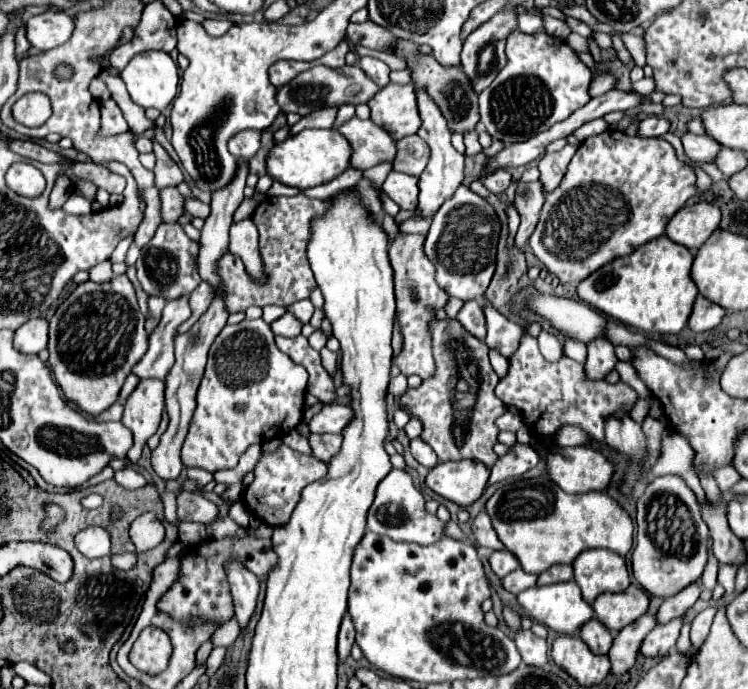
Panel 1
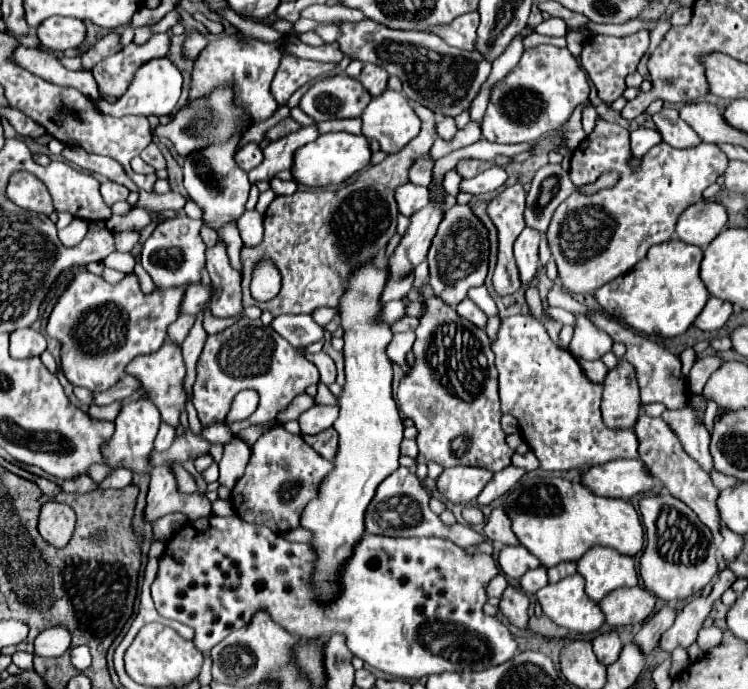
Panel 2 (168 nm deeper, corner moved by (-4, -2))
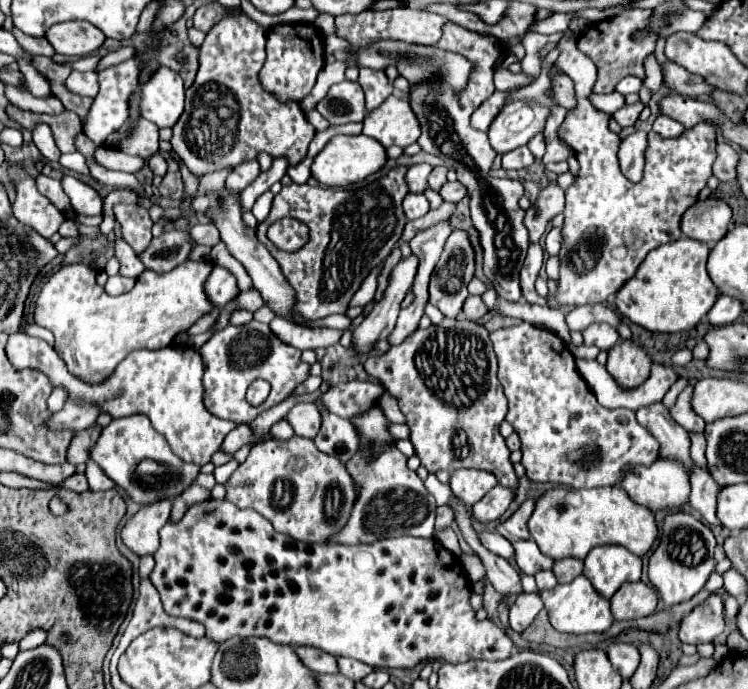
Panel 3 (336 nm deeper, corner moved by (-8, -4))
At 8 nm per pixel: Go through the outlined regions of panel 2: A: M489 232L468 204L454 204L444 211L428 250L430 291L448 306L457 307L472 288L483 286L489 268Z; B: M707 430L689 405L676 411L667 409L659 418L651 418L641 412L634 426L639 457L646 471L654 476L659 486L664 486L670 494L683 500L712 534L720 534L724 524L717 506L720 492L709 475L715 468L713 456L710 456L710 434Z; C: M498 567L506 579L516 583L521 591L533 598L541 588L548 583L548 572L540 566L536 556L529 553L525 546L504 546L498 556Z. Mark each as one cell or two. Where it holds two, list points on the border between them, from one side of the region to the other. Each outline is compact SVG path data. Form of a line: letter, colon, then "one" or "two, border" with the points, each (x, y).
A: one
B: two, border (662, 416), (662, 419), (680, 441), (684, 450), (708, 473)
C: two, border (539, 566), (529, 569), (516, 583)

